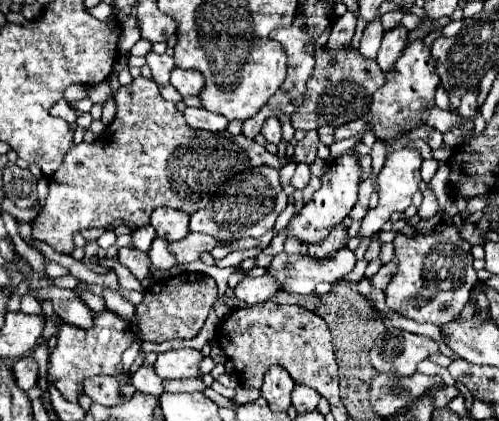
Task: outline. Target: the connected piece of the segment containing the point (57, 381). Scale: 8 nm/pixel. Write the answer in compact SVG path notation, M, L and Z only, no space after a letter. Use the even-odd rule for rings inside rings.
M105 309L103 313L95 313L91 329L77 329L69 323L63 323L57 333L57 347L49 361L49 377L51 385L59 389L59 393L67 401L77 401L77 395L83 391L83 379L93 375L119 375L123 371L121 355L133 343L135 335L131 331L131 323L125 317L115 315Z

